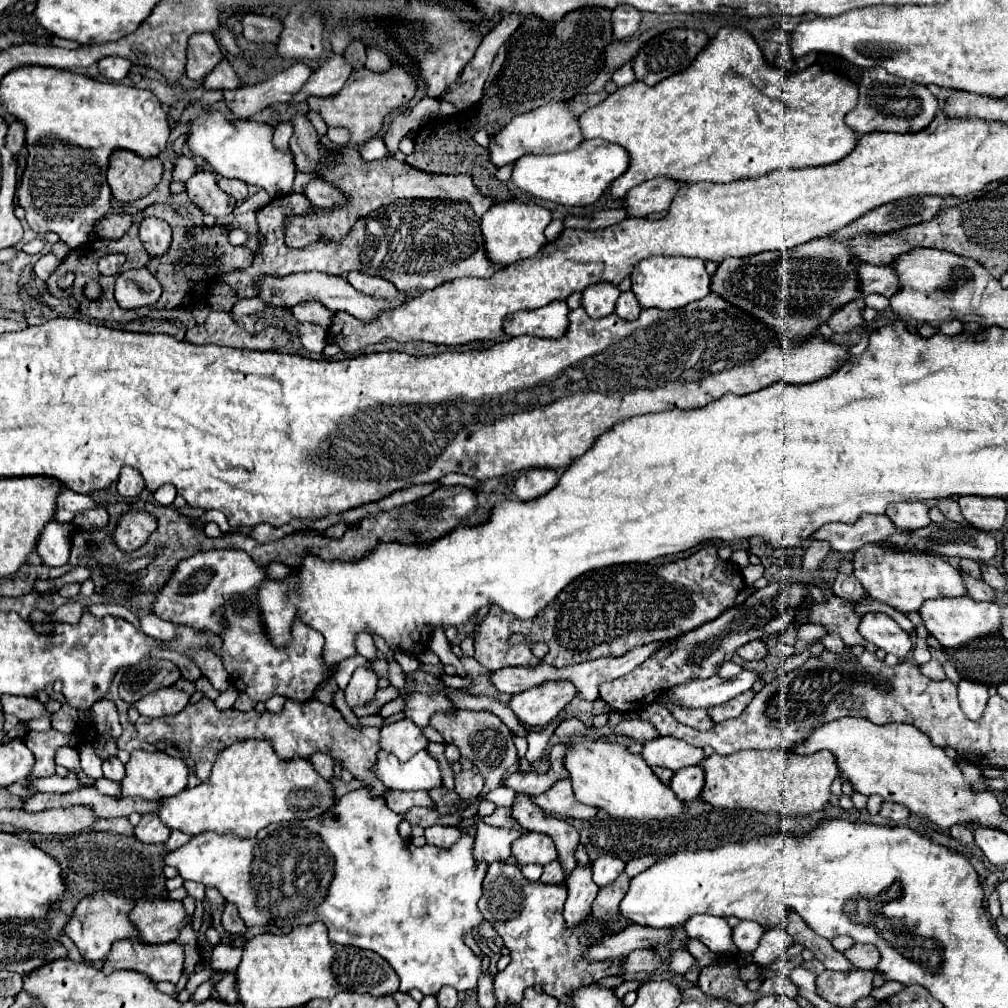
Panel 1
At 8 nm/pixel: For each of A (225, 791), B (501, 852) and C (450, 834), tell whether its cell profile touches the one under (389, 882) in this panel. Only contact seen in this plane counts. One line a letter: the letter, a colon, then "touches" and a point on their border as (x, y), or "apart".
A: touches (265, 827)
B: touches (473, 853)
C: touches (450, 846)

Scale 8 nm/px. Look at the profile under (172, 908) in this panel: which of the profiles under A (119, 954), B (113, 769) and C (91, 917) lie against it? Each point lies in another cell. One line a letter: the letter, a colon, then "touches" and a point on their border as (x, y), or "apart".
A: touches (155, 943)
B: apart
C: touches (132, 922)

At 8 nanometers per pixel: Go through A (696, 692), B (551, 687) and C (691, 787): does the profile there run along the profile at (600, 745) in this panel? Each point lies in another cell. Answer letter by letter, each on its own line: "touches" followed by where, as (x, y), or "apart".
A: apart
B: apart
C: touches (675, 794)

